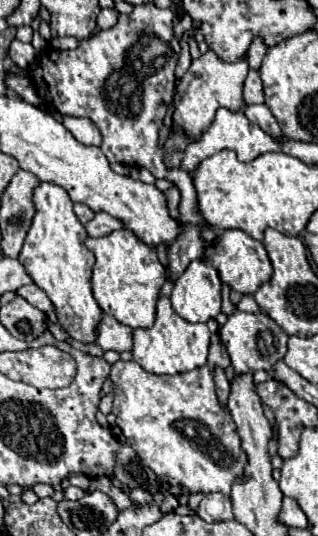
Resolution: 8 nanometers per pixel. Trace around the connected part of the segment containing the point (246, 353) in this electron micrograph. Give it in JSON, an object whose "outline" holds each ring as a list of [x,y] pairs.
{"outline":[[[240,312],[228,316],[226,324],[220,326],[220,338],[230,354],[232,366],[238,374],[252,374],[256,370],[268,370],[276,360],[284,358],[286,352],[286,340],[288,336],[282,332],[282,328],[264,312],[252,314],[252,312]]]}

